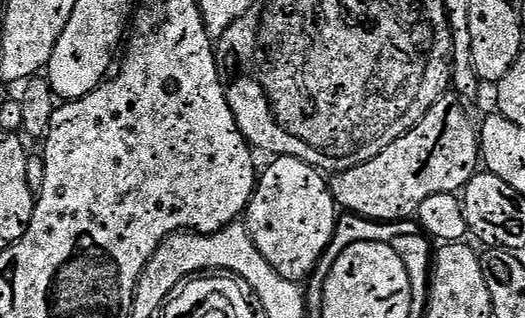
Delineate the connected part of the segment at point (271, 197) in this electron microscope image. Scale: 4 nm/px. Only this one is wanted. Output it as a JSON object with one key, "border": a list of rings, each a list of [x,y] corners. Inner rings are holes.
{"border":[[[279,156],[261,169],[254,197],[244,213],[244,225],[272,270],[302,282],[310,276],[333,238],[340,215],[327,177],[298,156]],[[323,176],[323,177],[322,177]]]}

